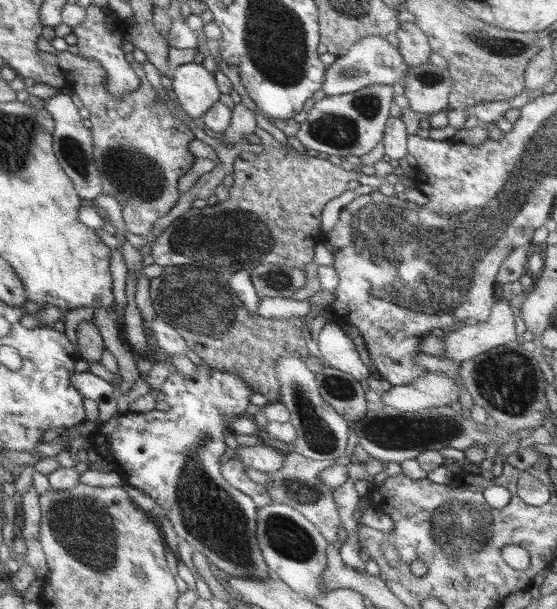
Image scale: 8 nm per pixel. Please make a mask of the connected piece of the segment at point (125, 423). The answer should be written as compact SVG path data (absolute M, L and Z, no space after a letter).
M196 365L194 375L180 375L176 371L170 371L164 383L156 389L154 397L156 401L166 405L164 411L128 411L120 417L112 417L110 421L96 425L96 431L90 437L94 451L108 461L110 471L118 473L124 479L124 485L146 493L156 503L156 509L162 509L166 513L166 519L170 521L178 543L186 541L194 551L202 553L208 563L216 565L220 573L226 573L228 577L266 581L272 575L256 541L256 505L248 495L240 493L224 481L218 461L218 457L226 451L226 435L230 435L228 421L232 417L246 415L252 393L254 391L244 379L210 373L206 365Z

